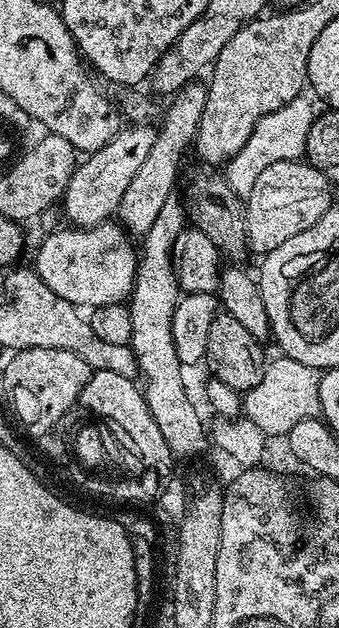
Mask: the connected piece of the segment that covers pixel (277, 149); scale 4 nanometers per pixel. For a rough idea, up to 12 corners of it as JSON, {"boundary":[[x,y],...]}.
{"boundary":[[302,95],[263,115],[224,166],[247,199],[271,163],[300,161],[315,108]]}

